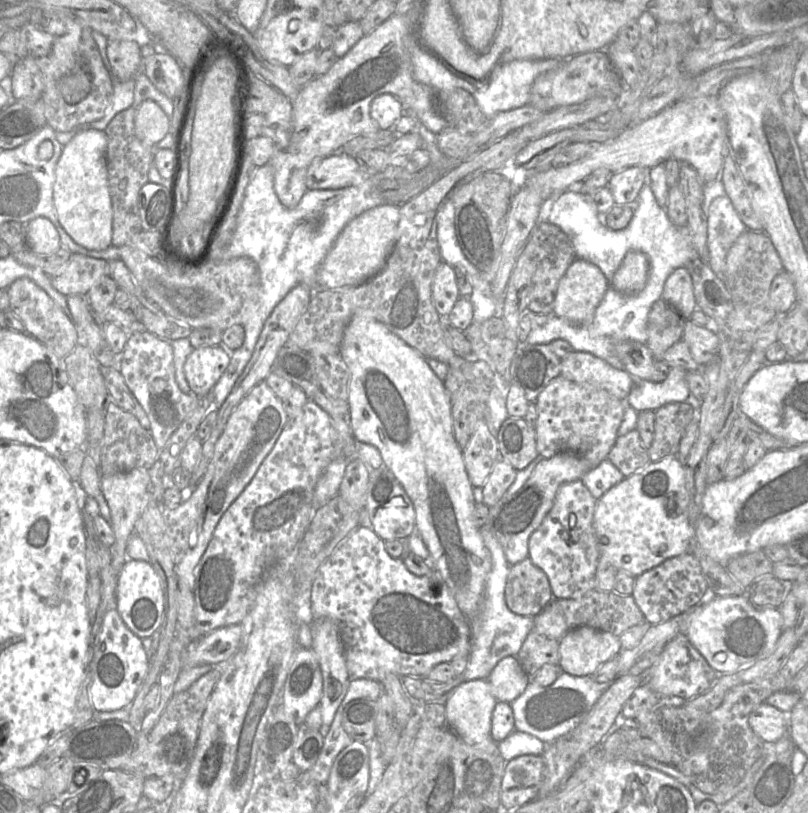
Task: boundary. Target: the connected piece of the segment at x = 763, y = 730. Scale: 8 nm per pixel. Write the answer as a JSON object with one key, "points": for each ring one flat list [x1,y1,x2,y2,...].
{"points":[[762,703,750,713,748,723,764,743,776,742,789,732,788,715,789,713]]}

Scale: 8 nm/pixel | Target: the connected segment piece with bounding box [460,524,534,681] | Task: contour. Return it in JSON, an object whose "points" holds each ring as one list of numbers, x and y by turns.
{"points":[[487,524,481,527,481,534,490,552,491,569,486,578,479,611,468,620,471,629,471,648,467,668,460,675,465,681,487,679,500,660,508,656,517,656,534,624,534,616,518,615,508,608,505,600,505,585,511,565,505,558,501,544]]}

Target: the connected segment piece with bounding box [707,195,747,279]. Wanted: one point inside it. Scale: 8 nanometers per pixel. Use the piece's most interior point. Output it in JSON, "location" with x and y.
{"location":[724,224]}

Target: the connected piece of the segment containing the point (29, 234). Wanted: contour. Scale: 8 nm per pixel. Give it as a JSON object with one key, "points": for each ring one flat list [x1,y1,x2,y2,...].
{"points":[[45,217,35,218,26,225,26,242,34,253,41,256,62,246,56,227]]}

